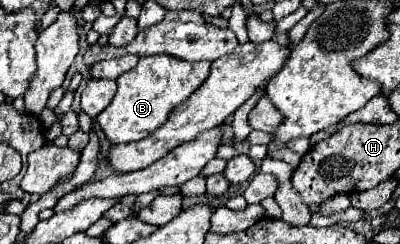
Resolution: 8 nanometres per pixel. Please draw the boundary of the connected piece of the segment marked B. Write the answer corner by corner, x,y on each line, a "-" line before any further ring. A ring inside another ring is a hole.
153,55
139,59
135,69
127,71
117,79
119,87
115,99
109,103
107,109
103,109
95,117
101,131
105,133
105,139
109,143
129,143
153,133
157,127
165,123
169,113
177,105
181,105
209,77
209,67
211,63
205,61
185,63
173,59
171,55

